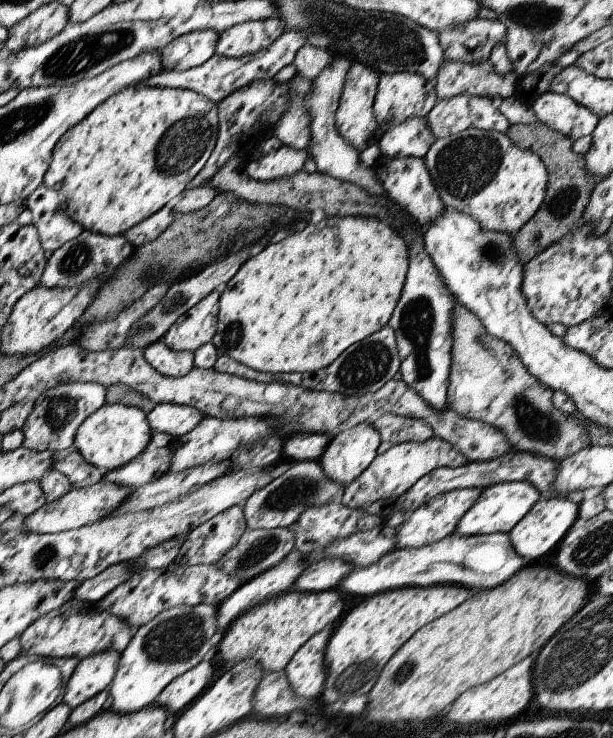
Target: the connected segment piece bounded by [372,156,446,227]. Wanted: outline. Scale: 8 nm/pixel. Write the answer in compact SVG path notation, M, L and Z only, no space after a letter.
M381 156L372 166L377 180L382 183L386 196L406 210L420 226L432 225L445 211L435 182L428 172L424 159L420 157L398 157L388 159Z

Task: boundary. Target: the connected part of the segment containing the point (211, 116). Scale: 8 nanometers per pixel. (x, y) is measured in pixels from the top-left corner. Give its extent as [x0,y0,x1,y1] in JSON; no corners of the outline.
[43,84,219,236]

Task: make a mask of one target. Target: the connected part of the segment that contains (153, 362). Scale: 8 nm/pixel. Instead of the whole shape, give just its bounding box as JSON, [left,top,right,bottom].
[143,339,195,377]

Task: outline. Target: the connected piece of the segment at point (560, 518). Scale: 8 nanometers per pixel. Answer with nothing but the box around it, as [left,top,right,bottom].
[509,497,579,563]

